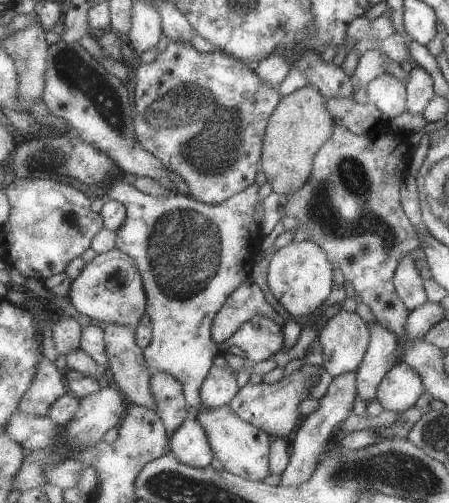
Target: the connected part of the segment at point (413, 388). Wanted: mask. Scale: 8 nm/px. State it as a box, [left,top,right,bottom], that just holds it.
[376,361,425,413]

